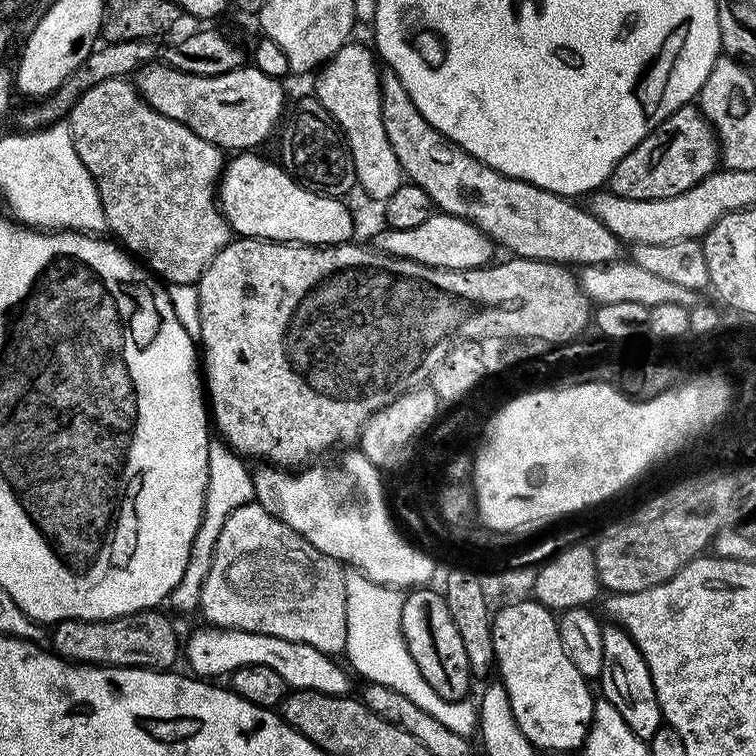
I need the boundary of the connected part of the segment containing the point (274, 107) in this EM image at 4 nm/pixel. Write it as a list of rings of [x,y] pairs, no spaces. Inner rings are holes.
[[[153,62],[134,73],[136,91],[158,114],[182,122],[198,138],[206,138],[215,148],[232,154],[259,149],[259,144],[272,131],[277,131],[285,115],[284,88],[280,84],[283,83],[277,77],[262,74],[255,66],[235,68],[217,76],[199,76],[186,74],[163,62]]]

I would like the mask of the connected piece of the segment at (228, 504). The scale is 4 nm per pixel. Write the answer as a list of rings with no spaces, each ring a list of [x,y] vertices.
[[[221,440],[209,441],[207,450],[207,492],[204,495],[203,517],[200,519],[198,533],[191,543],[191,556],[187,560],[186,570],[183,571],[182,581],[168,595],[166,604],[171,610],[186,616],[199,609],[201,586],[213,561],[213,550],[217,544],[218,536],[222,532],[226,518],[238,506],[255,501],[255,488],[253,486],[253,473],[244,466],[245,461],[237,456],[233,450]]]

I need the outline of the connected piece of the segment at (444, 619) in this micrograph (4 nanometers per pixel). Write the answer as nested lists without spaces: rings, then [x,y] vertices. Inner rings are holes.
[[[421,586],[405,595],[402,638],[406,642],[406,650],[410,650],[410,658],[414,658],[414,666],[422,670],[422,678],[430,682],[432,689],[447,700],[463,700],[469,695],[468,687],[474,683],[474,677],[466,650],[462,647],[462,637],[454,627],[454,618],[450,618],[450,609],[446,607],[443,595],[434,589]]]

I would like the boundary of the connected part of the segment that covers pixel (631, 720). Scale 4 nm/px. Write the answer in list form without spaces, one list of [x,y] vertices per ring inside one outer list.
[[[619,626],[605,627],[602,634],[602,670],[598,677],[598,683],[600,683],[601,690],[604,691],[601,692],[603,699],[609,700],[618,710],[618,714],[622,714],[626,726],[630,726],[630,730],[634,730],[634,734],[639,740],[651,741],[652,735],[660,729],[662,723],[654,682],[650,678],[650,670],[646,666],[646,658],[642,658],[634,638],[630,638],[627,632]]]

